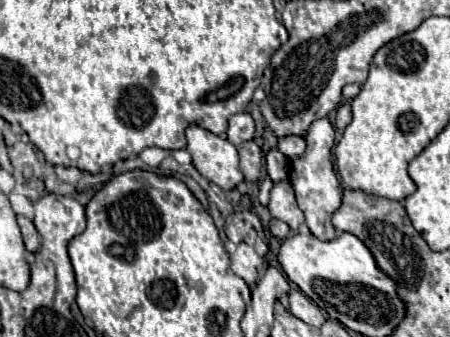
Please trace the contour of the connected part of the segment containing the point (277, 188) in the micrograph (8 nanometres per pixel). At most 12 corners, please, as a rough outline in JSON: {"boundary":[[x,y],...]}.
{"boundary":[[288,180],[274,184],[268,210],[296,234],[304,214]]}

